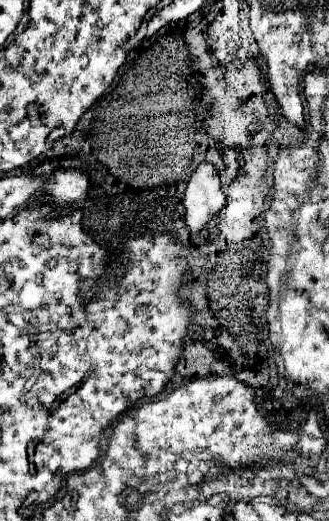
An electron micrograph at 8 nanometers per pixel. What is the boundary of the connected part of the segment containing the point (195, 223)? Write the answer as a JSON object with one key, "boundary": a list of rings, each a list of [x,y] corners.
{"boundary":[[[201,162],[191,174],[185,190],[185,224],[189,232],[199,232],[225,206],[219,174],[213,164]]]}

